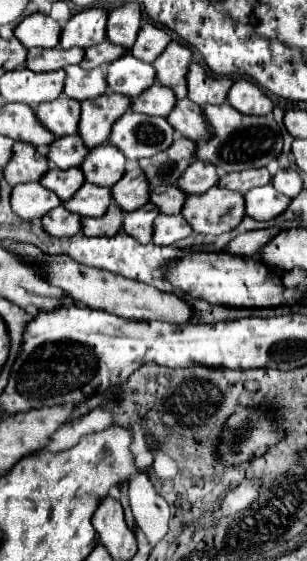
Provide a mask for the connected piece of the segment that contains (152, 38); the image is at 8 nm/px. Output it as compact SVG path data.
M147 22L139 30L139 36L131 48L131 54L143 62L155 62L155 58L163 54L169 42L171 42L171 36L165 30Z

